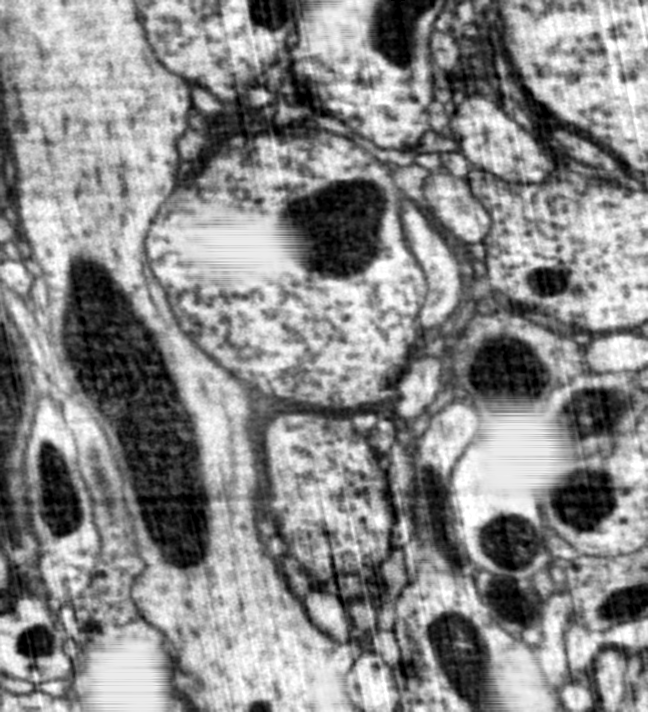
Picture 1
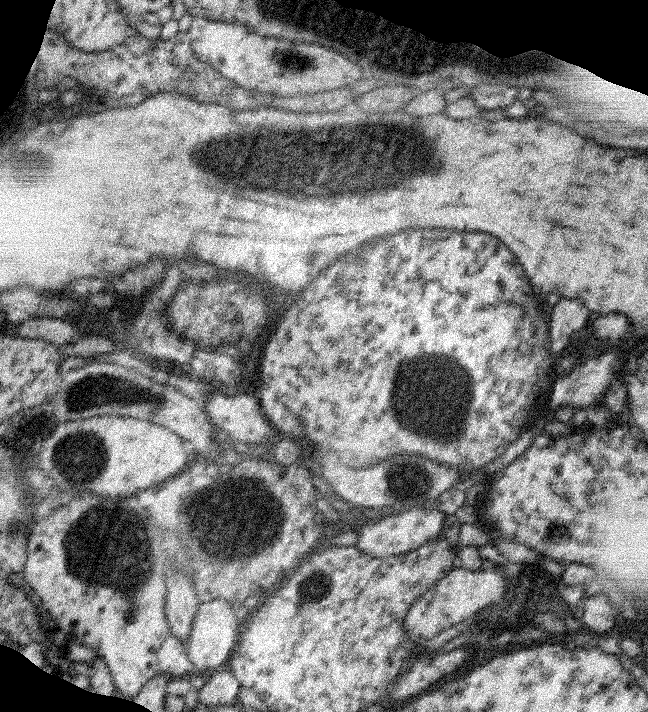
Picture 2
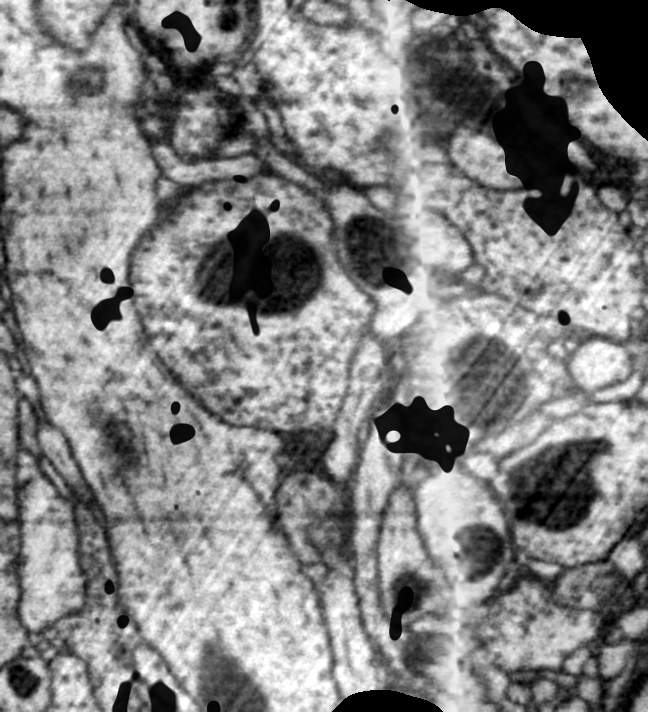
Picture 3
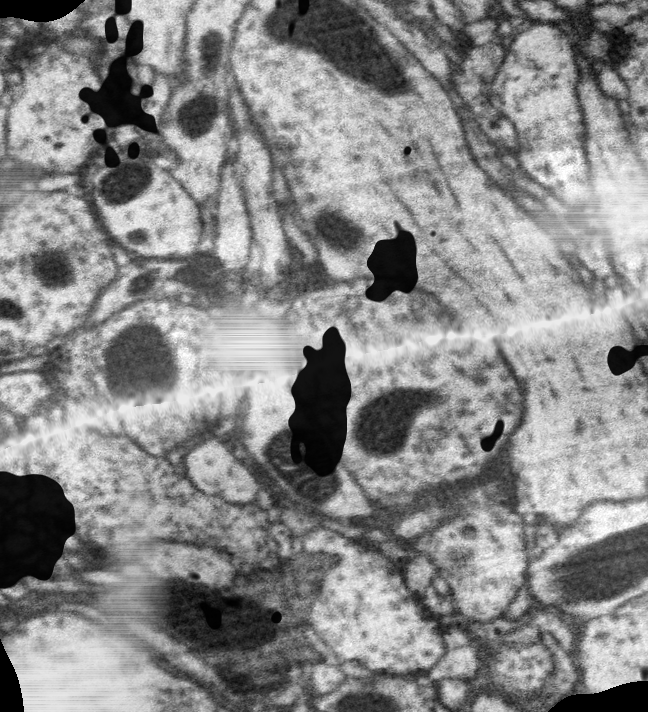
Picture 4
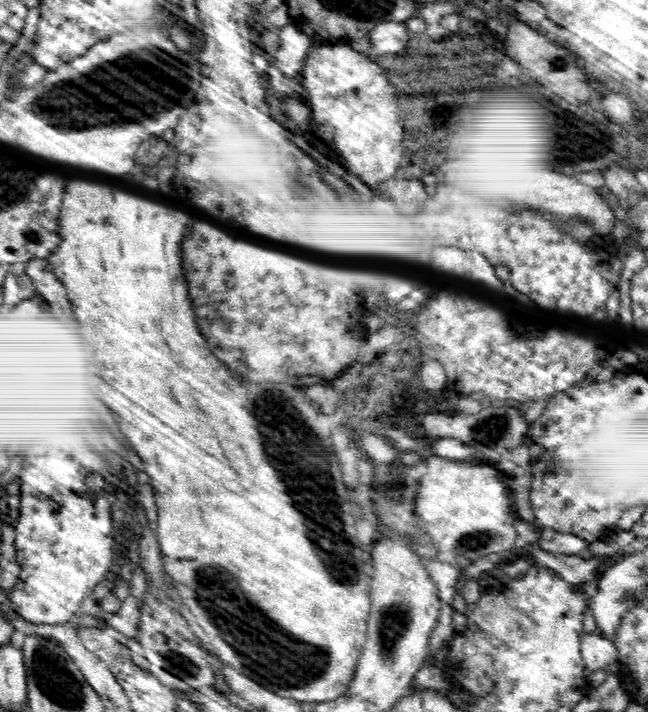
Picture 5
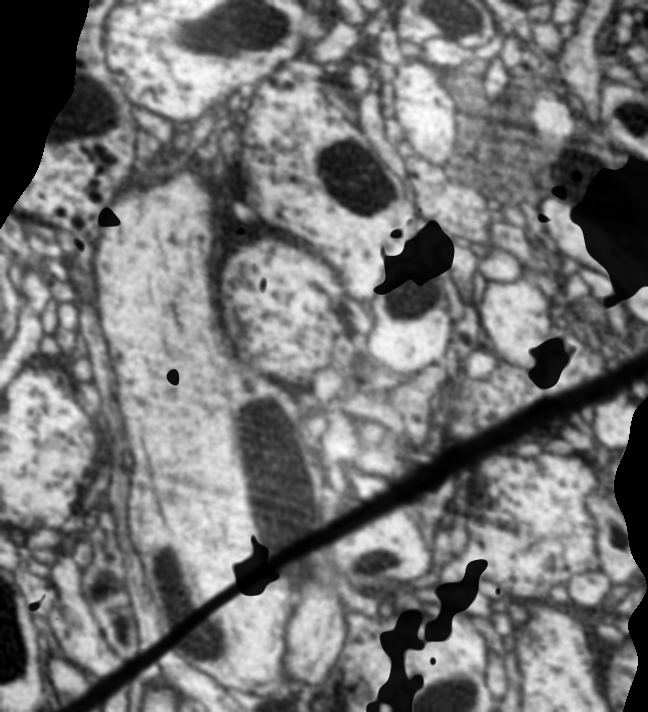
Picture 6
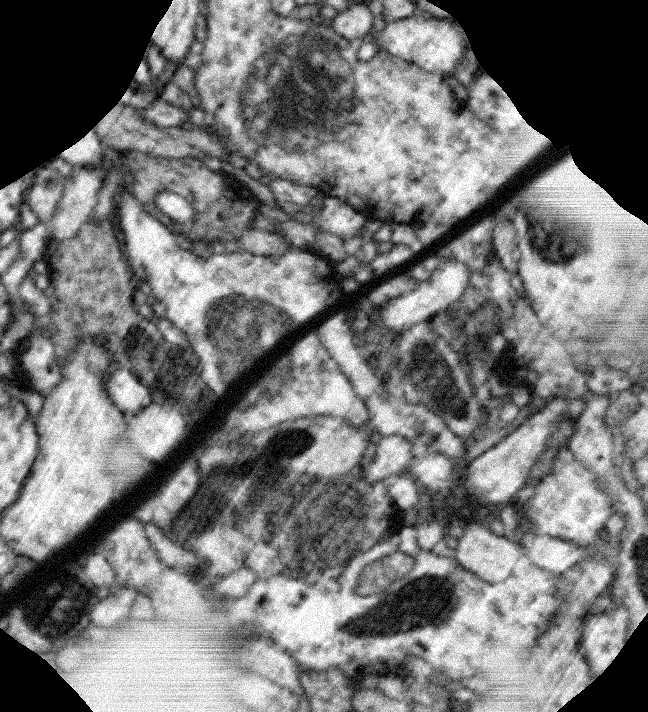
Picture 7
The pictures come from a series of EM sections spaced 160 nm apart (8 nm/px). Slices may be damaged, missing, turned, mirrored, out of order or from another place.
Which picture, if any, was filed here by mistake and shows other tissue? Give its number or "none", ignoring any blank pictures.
7

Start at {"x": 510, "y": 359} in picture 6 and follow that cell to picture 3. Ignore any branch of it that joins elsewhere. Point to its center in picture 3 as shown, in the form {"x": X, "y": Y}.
{"x": 442, "y": 246}

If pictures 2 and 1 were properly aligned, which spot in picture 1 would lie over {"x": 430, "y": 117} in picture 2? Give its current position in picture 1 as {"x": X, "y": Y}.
{"x": 63, "y": 347}

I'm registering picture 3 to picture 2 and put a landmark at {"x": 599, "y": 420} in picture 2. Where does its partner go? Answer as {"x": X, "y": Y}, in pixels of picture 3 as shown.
{"x": 257, "y": 96}

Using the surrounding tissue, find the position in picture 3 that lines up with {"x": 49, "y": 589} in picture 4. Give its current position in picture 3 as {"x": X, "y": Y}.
{"x": 636, "y": 170}

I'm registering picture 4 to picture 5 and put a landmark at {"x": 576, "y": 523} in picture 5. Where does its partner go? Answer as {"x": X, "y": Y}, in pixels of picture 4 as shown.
{"x": 49, "y": 207}

